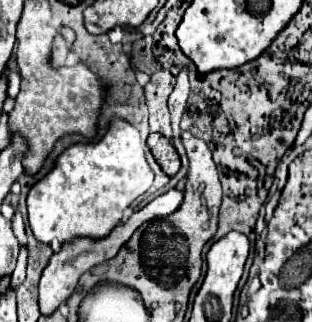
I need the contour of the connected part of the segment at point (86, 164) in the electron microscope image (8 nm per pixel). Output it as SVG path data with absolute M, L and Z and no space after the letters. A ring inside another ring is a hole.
M113 121L109 133L101 141L91 143L77 143L65 149L53 171L43 177L37 185L31 187L27 195L27 209L29 209L29 227L37 241L51 245L53 241L65 245L77 237L89 237L89 239L101 239L107 237L113 227L121 223L123 211L145 191L149 191L153 183L153 171L145 159L145 151L141 147L139 131L129 125L127 121Z

